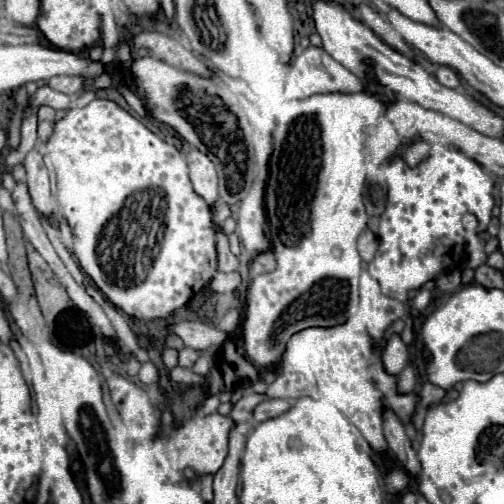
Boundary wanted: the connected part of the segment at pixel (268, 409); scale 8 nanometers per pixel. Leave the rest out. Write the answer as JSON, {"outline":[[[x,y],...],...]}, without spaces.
{"outline":[[[264,400],[254,408],[254,420],[256,422],[264,422],[270,418],[276,418],[280,414],[284,414],[290,408],[290,404],[286,400]]]}

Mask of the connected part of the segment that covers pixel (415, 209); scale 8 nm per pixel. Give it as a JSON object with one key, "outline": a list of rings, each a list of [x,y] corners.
{"outline":[[[446,150],[442,154],[430,154],[424,158],[418,166],[410,168],[402,156],[390,156],[384,162],[384,176],[388,182],[388,206],[380,216],[380,228],[378,228],[378,250],[374,260],[368,264],[368,272],[372,278],[378,280],[384,296],[396,298],[400,302],[408,300],[410,290],[420,290],[426,282],[434,280],[442,272],[456,268],[464,262],[464,248],[466,248],[466,230],[460,226],[460,220],[464,214],[474,214],[478,220],[476,232],[486,232],[488,222],[492,218],[494,208],[494,178],[484,172],[484,168],[472,160],[466,158],[458,150]]]}

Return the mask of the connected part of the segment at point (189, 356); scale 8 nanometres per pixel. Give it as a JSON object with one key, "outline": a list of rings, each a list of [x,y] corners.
{"outline":[[[182,348],[178,352],[178,364],[184,366],[184,368],[190,368],[196,362],[196,358],[198,358],[198,352],[192,350],[192,348]]]}

